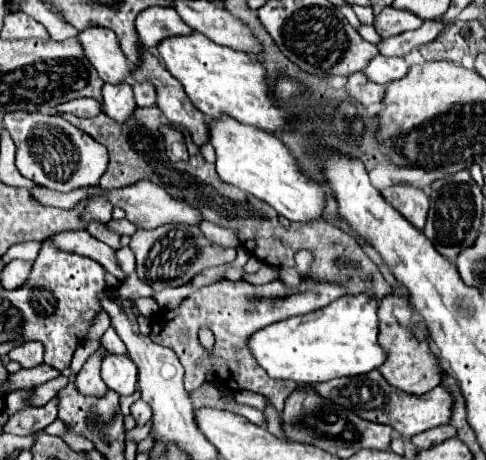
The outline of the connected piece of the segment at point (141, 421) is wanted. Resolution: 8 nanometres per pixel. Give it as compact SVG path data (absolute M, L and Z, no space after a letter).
M139 399L139 401L135 401L133 407L131 407L131 415L133 415L137 427L143 427L143 425L151 419L153 413L149 411L149 405L147 405L147 403L141 403L141 399Z

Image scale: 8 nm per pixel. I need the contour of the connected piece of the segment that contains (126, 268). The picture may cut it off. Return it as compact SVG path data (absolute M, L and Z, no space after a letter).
M121 247L115 251L115 257L117 257L117 263L119 263L119 269L123 273L133 273L135 271L135 255L131 253L129 247Z

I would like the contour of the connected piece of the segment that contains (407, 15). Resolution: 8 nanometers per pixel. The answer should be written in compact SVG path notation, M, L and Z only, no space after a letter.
M387 5L377 17L375 17L375 29L377 33L381 33L381 37L389 37L389 35L399 35L401 31L409 31L409 29L417 29L421 27L421 19L407 11L407 9L397 9L393 5Z

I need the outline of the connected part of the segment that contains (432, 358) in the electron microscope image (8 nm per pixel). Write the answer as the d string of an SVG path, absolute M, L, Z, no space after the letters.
M393 289L393 295L379 305L379 345L387 351L379 373L391 387L411 395L423 395L441 383L441 367L437 355L429 347L429 335L421 327L421 317L413 315L405 301L405 289Z

